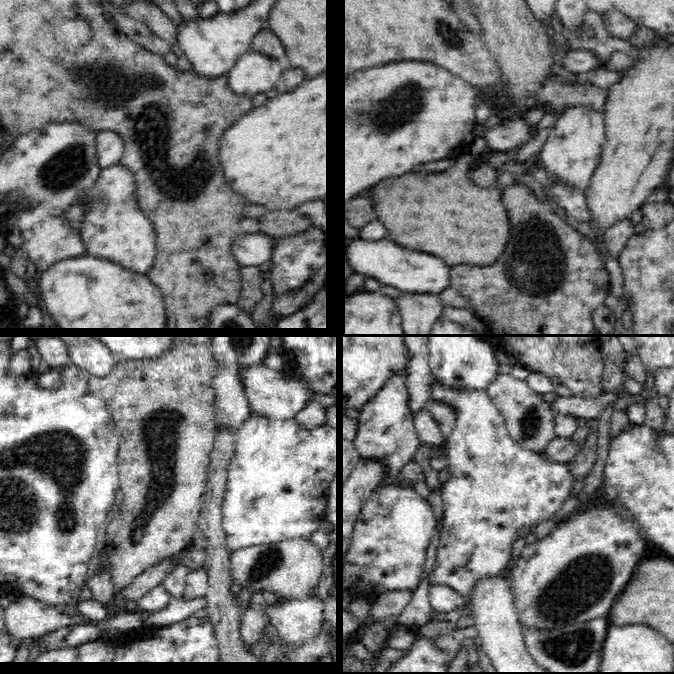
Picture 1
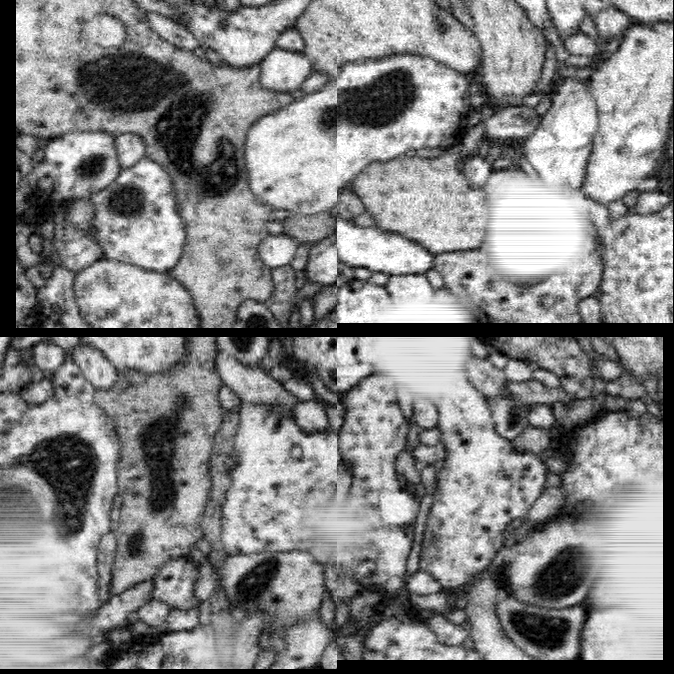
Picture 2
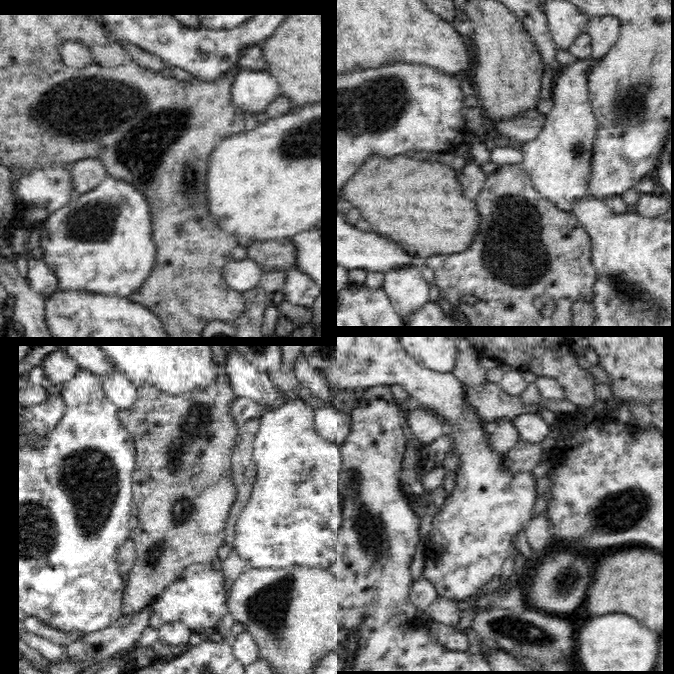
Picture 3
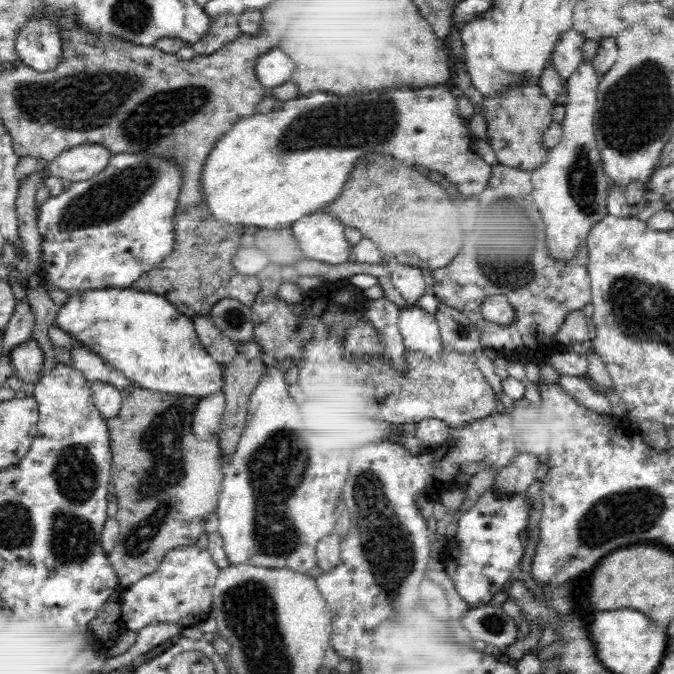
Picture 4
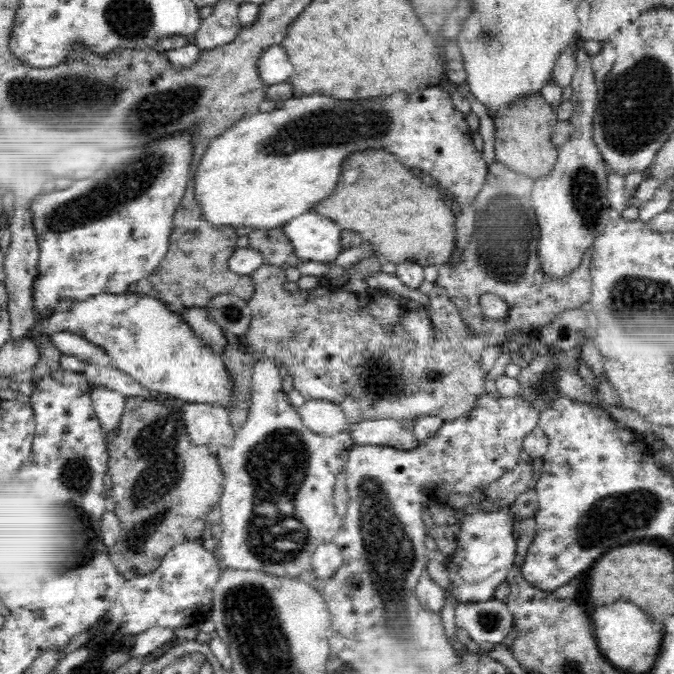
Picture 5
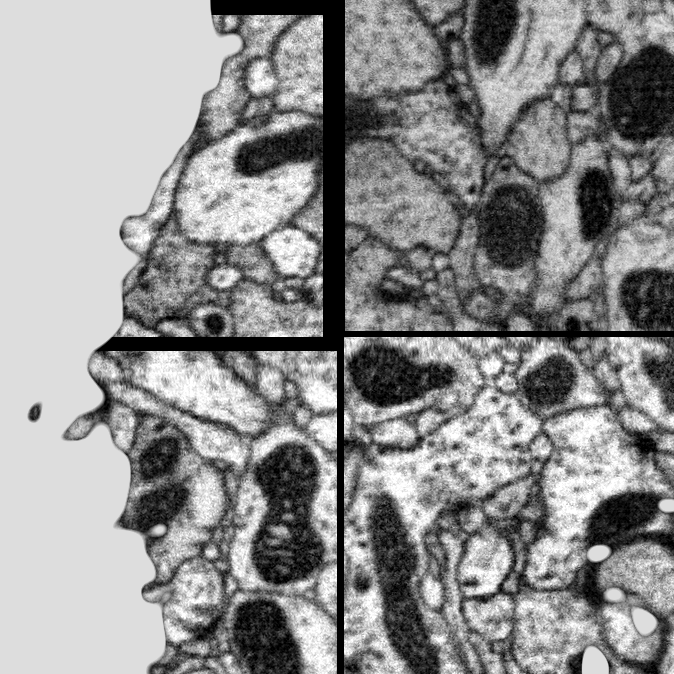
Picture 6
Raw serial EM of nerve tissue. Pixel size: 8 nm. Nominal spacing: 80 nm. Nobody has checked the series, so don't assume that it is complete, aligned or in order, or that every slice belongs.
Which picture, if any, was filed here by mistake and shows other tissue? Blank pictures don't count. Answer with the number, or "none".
none

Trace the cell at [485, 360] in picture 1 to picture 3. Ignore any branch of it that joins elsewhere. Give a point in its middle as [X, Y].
[426, 341]

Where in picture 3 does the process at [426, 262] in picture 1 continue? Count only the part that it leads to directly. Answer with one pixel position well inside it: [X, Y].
[352, 250]

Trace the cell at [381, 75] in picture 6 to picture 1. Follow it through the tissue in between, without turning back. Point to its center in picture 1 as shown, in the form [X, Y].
[379, 10]

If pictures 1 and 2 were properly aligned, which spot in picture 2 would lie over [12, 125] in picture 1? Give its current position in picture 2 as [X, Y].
[40, 126]

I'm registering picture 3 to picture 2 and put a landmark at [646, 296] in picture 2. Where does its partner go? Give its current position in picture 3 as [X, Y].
[644, 299]

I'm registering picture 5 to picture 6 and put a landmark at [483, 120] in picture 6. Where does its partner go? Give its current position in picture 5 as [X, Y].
[476, 127]

